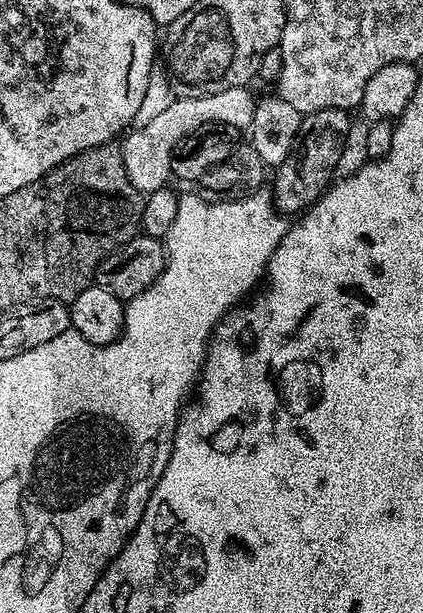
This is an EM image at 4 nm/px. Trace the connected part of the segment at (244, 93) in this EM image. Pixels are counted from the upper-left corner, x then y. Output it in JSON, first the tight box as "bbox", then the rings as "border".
{"bbox":[120,86,256,196],"border":[[[226,86],[224,92],[215,94],[195,98],[175,97],[168,104],[168,108],[164,108],[164,112],[148,120],[148,124],[135,125],[120,142],[128,180],[132,180],[134,187],[144,196],[156,192],[156,188],[171,181],[170,157],[174,154],[174,148],[192,132],[213,122],[232,124],[240,132],[245,131],[245,126],[246,129],[253,127],[256,98],[255,95],[250,95],[250,92],[245,86]]]}

